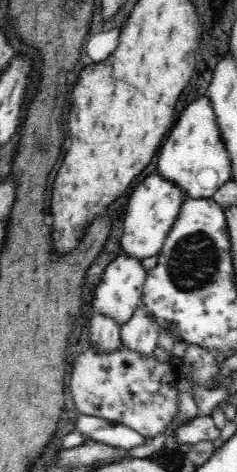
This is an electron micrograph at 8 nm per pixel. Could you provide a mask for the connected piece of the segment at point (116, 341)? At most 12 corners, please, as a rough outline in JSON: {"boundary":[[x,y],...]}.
{"boundary":[[102,314],[89,322],[90,348],[100,354],[120,346],[120,326]]}

